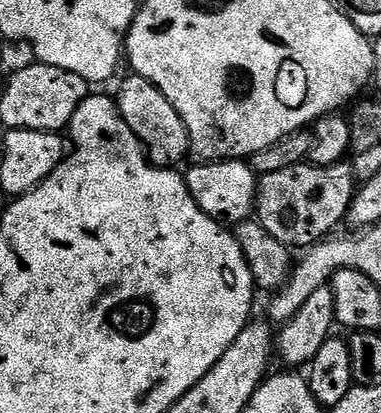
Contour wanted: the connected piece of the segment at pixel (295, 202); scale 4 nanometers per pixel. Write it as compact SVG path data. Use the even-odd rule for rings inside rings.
M347 161L335 162L333 166L317 166L301 164L290 168L281 168L278 172L259 175L256 184L255 217L264 225L266 232L274 240L278 240L285 248L300 246L307 248L327 239L339 222L343 223L348 216L352 203L352 195L358 189L358 179L353 167Z

